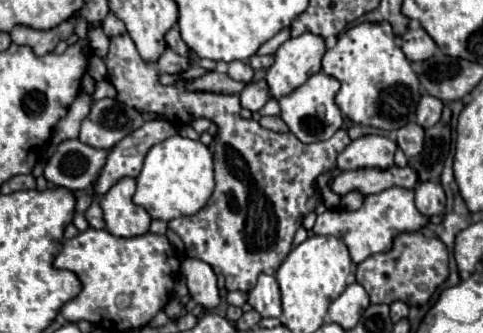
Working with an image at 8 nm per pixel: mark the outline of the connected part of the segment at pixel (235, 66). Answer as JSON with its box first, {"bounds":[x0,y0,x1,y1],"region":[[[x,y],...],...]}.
{"bounds":[227,61,253,83],"region":[[[231,61],[229,63],[229,69],[227,69],[227,75],[231,79],[235,79],[235,81],[249,83],[253,79],[253,69],[245,61]]]}

